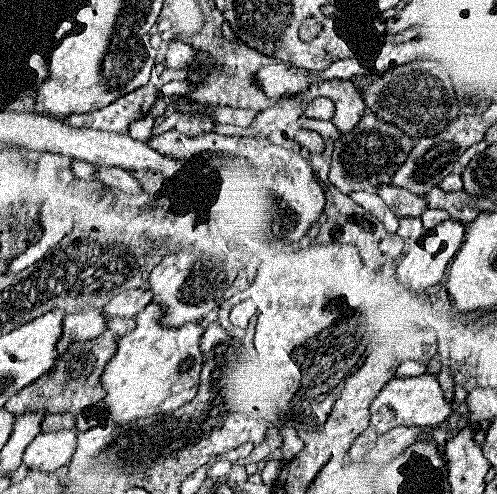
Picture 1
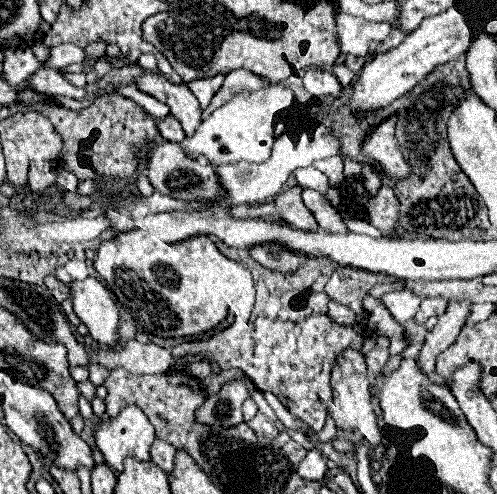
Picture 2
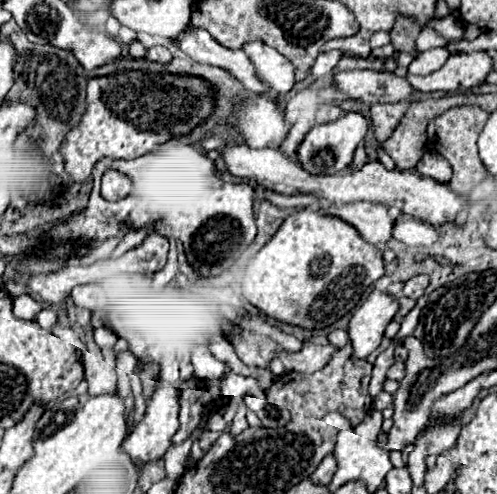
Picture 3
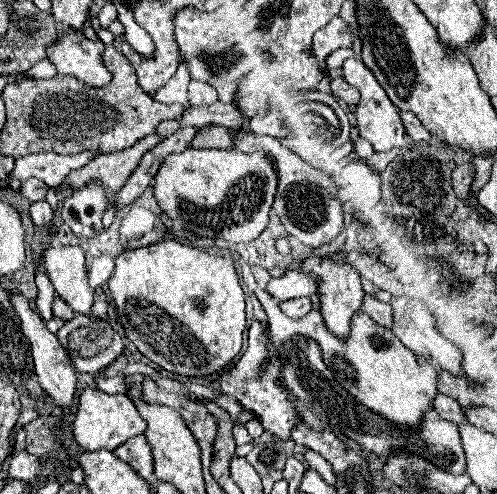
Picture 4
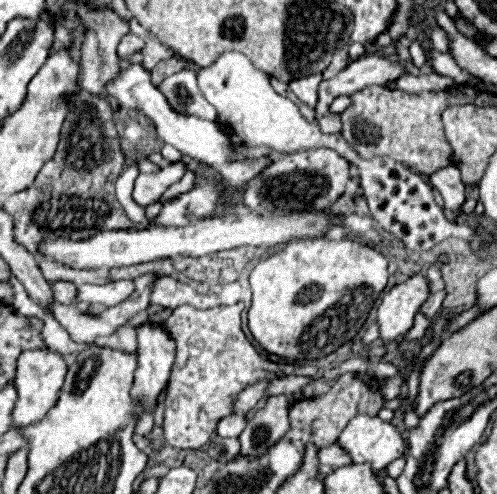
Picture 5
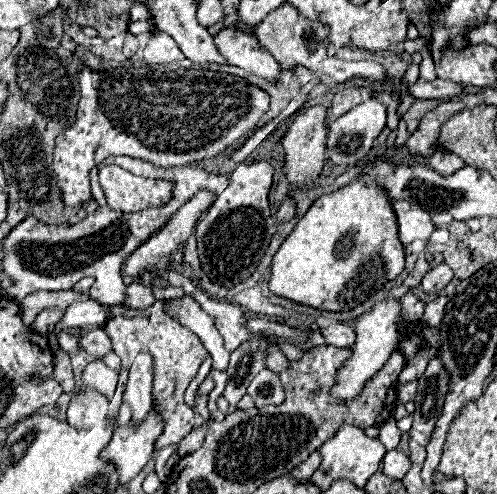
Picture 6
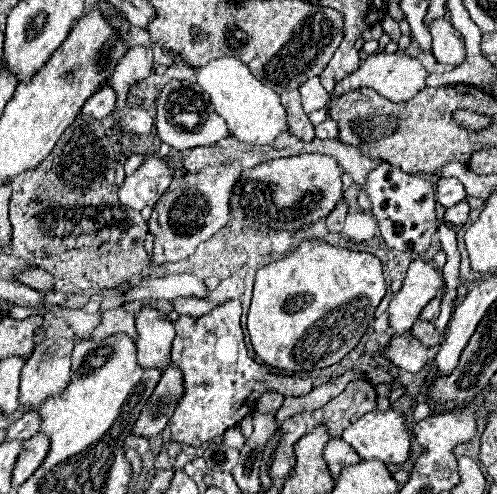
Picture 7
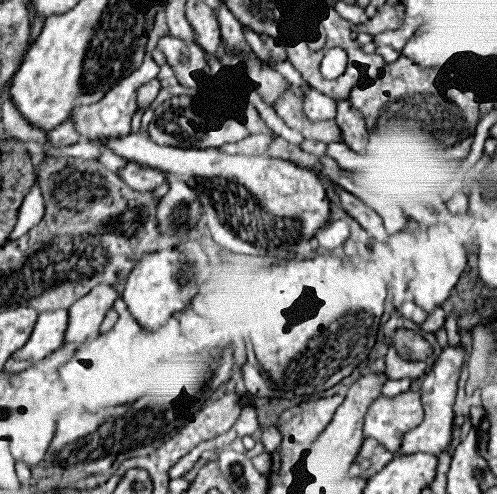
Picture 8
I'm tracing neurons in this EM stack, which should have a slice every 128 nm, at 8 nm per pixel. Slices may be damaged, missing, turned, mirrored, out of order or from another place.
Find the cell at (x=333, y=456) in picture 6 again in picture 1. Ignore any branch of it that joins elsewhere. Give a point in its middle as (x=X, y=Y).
(x=416, y=402)

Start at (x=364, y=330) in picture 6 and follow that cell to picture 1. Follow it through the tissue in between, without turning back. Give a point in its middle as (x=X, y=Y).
(x=422, y=268)

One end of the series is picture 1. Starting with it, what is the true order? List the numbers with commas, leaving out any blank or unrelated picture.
1, 8, 4, 7, 5, 2, 3, 6

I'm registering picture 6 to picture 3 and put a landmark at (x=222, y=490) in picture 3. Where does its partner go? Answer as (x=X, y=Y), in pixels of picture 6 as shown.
(x=218, y=477)

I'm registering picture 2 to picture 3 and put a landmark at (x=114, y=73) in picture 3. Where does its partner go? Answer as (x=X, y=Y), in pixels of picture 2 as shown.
(x=380, y=86)

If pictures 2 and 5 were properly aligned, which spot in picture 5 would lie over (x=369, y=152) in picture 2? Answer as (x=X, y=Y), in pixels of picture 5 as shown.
(x=136, y=143)

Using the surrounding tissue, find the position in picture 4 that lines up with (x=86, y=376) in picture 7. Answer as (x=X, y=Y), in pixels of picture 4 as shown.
(x=405, y=369)

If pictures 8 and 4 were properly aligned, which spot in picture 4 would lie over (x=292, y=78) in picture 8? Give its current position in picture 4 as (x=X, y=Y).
(x=193, y=68)

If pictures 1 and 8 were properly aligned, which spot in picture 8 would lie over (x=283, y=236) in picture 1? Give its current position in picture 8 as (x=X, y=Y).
(x=289, y=253)

